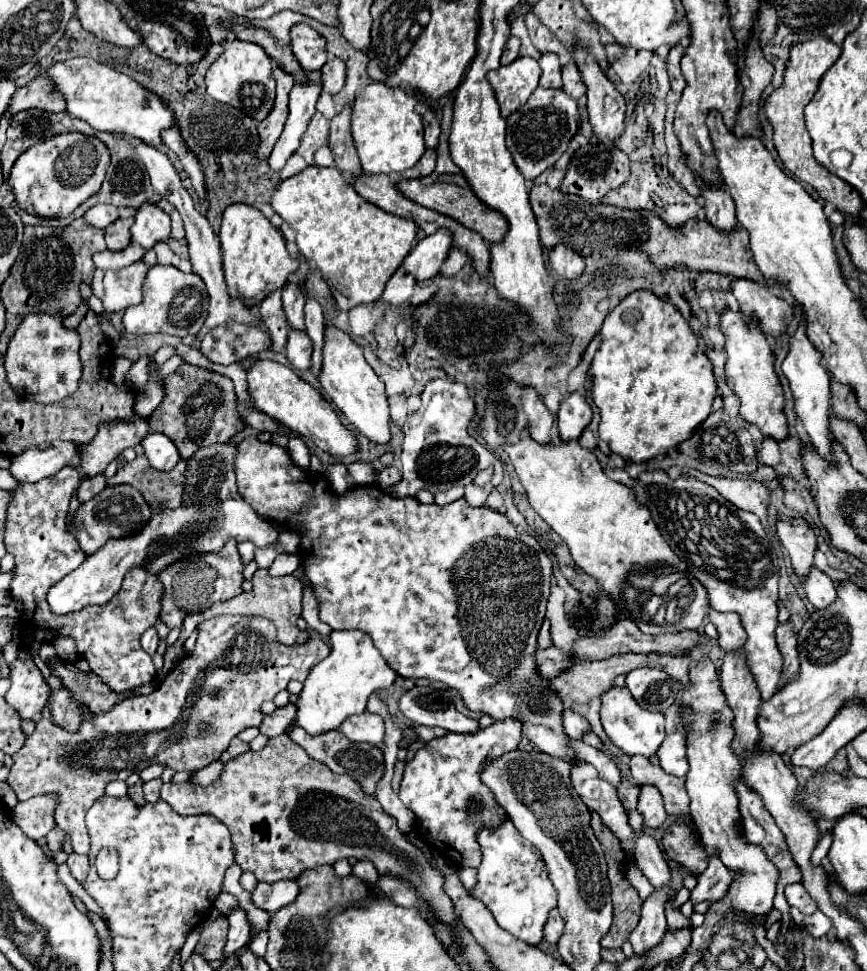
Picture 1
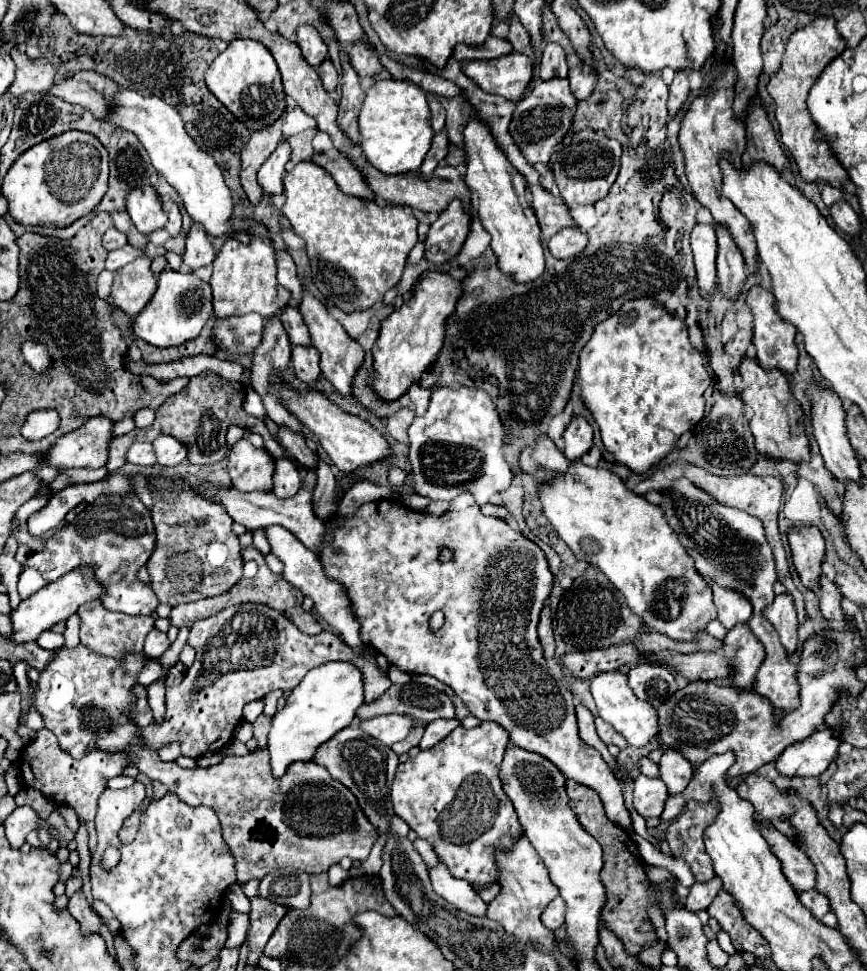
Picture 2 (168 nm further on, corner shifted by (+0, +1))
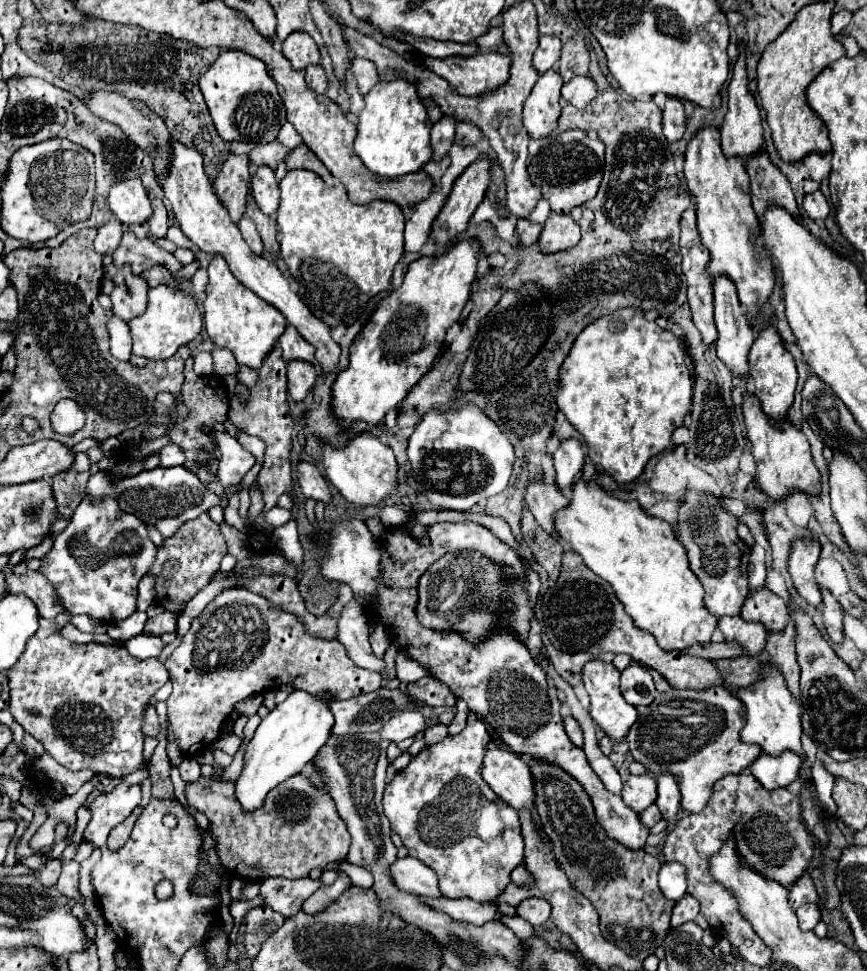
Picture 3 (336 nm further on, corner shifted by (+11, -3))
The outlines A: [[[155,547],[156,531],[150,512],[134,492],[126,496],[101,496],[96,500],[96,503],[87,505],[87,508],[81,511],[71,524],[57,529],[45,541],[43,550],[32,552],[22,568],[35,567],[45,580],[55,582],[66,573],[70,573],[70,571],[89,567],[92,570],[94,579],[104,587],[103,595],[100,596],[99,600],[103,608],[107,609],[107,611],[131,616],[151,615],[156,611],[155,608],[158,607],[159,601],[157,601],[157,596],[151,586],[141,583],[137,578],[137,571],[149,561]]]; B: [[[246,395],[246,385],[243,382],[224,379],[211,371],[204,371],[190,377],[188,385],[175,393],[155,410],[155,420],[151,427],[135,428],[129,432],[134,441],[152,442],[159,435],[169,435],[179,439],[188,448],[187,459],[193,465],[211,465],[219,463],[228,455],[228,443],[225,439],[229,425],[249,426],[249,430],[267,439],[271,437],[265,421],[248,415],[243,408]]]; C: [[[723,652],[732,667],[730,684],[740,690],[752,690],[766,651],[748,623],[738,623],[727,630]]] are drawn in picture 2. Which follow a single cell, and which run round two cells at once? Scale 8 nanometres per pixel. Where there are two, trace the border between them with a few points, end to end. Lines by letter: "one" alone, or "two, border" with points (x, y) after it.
A: one
B: one
C: one

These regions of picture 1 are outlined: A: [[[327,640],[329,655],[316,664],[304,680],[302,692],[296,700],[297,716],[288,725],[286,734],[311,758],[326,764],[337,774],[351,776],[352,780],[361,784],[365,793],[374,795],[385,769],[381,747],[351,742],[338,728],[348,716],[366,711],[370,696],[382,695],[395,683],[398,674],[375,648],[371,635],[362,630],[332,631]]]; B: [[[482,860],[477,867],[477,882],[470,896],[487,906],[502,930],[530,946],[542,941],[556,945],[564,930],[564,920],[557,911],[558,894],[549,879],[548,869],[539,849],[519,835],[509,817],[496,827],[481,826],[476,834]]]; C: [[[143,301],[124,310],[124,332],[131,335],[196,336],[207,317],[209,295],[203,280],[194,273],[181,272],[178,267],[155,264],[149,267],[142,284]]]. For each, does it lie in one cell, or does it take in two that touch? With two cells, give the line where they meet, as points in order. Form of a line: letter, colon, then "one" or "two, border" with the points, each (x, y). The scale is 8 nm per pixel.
A: two, border (293, 723), (313, 735), (330, 729), (337, 729)
B: two, border (555, 909), (547, 915), (544, 923), (542, 929), (544, 940)
C: one

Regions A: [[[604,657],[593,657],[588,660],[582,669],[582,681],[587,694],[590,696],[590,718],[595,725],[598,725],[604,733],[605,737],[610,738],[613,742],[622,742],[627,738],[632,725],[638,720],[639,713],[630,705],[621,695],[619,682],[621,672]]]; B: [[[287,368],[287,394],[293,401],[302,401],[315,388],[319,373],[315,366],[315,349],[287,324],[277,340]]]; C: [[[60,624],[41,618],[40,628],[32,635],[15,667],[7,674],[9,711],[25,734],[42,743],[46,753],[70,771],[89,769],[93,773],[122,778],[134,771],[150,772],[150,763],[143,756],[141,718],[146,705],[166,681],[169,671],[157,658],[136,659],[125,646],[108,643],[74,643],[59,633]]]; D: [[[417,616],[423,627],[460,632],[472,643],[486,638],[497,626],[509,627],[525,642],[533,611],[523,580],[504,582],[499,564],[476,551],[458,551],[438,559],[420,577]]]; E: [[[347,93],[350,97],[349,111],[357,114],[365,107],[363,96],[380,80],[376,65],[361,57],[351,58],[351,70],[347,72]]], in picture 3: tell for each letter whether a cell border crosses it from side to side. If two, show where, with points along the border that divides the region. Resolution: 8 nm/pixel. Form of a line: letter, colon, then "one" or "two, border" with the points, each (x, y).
A: one
B: two, border (286, 362), (292, 359), (300, 359), (314, 364)
C: one
D: one
E: two, border (351, 70), (357, 89), (363, 95)

